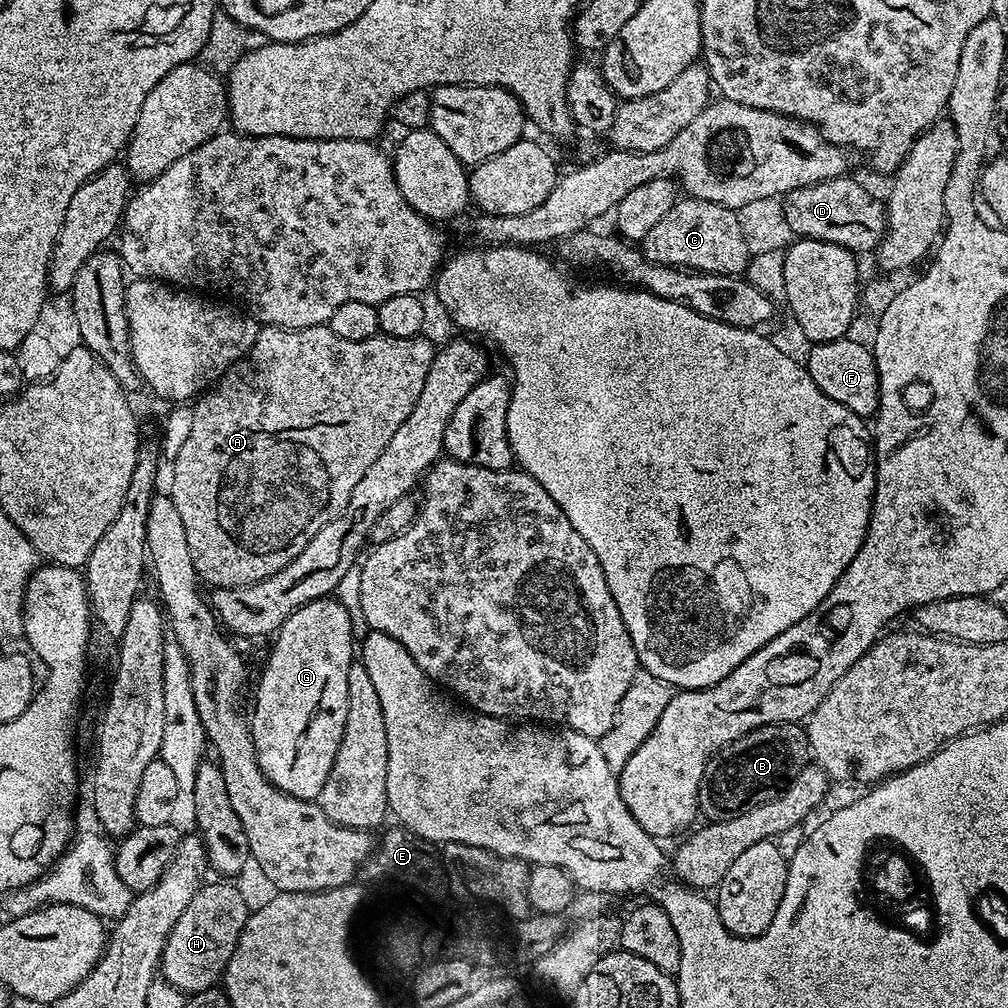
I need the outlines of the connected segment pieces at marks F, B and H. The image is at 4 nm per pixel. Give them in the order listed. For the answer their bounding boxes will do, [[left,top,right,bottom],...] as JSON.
[[806,338,880,418],[700,723,809,821],[158,883,250,994]]

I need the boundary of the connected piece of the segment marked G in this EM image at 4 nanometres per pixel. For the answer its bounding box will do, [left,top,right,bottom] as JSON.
[250,598,354,801]

